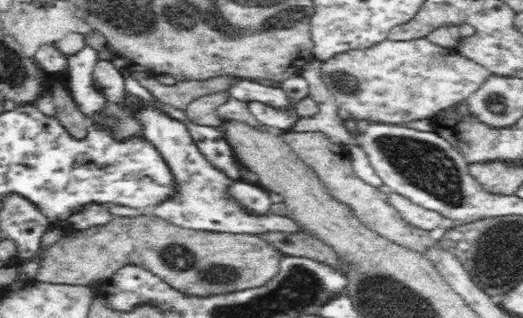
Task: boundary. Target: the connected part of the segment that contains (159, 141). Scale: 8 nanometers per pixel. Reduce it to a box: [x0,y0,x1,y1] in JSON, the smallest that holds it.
[134,100,314,236]

